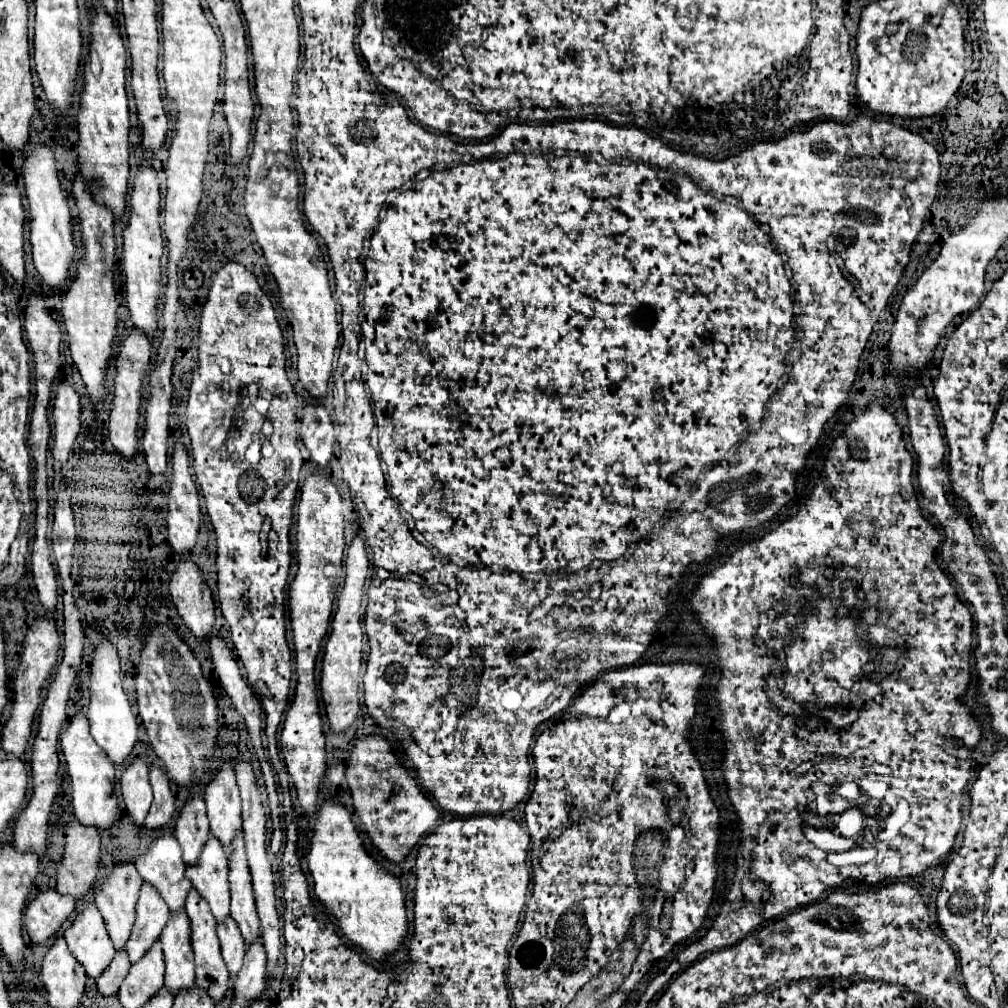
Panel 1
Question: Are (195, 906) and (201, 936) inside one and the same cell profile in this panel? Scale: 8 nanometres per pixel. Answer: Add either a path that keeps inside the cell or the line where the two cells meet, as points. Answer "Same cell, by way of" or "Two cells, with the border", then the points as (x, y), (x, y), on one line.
Same cell, by way of (200, 921)

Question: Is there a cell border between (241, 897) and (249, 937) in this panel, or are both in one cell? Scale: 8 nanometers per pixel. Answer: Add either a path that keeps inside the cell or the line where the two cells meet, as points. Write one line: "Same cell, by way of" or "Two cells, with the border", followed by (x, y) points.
Same cell, by way of (254, 931)

